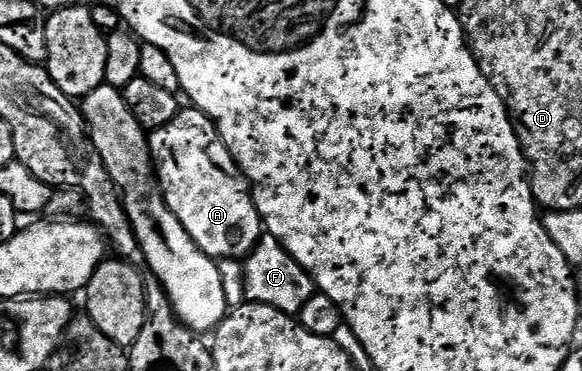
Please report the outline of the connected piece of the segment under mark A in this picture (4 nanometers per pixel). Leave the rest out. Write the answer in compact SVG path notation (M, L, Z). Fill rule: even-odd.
M193 107L179 108L176 119L172 123L164 123L164 127L153 130L149 134L150 157L154 161L154 172L162 186L162 198L168 203L172 215L180 219L184 231L204 251L204 255L218 261L245 259L258 246L264 235L262 217L254 202L254 194L250 183L242 173L238 160L228 151L224 139L214 126L214 120Z

